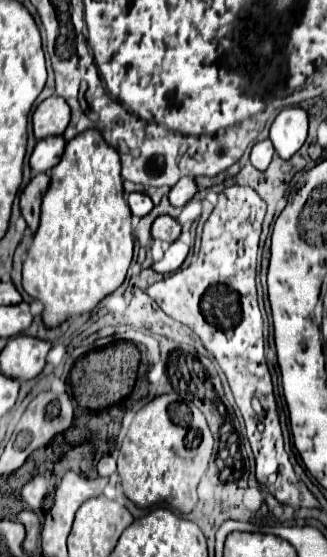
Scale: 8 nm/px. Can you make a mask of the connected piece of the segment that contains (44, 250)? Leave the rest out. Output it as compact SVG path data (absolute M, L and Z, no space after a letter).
M84 130L84 134L78 134L66 144L62 160L50 172L50 186L42 200L40 226L22 270L24 290L44 304L42 318L46 326L58 326L70 314L90 312L124 282L134 254L130 216L130 206L124 200L120 156L100 138L100 134L96 134L96 130Z

